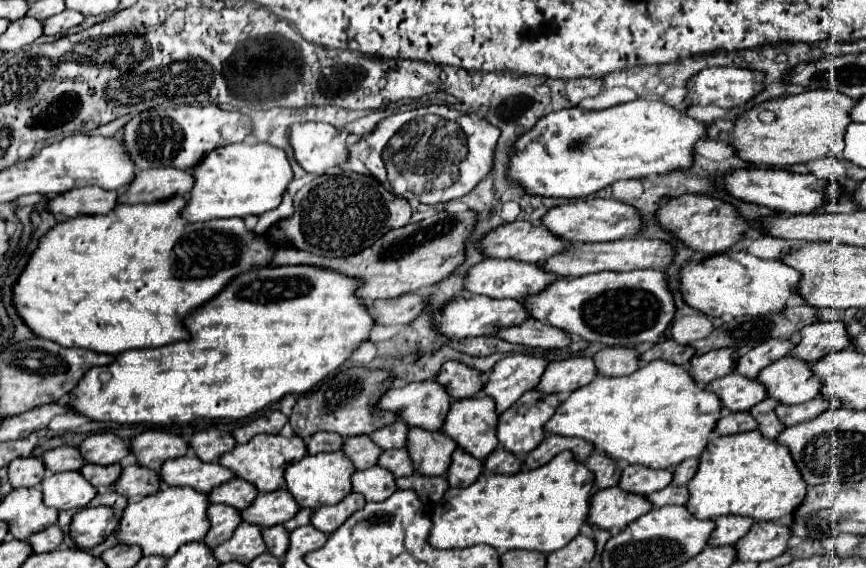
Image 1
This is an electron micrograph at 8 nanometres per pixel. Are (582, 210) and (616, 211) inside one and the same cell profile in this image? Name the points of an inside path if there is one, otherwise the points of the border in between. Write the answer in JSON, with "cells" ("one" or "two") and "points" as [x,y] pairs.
{"cells":"one","points":[[599,214]]}

